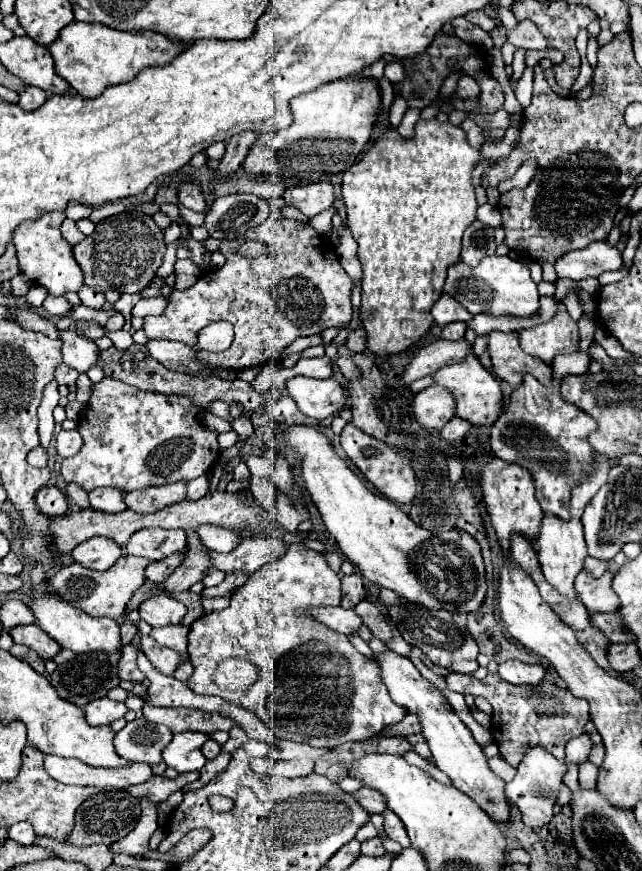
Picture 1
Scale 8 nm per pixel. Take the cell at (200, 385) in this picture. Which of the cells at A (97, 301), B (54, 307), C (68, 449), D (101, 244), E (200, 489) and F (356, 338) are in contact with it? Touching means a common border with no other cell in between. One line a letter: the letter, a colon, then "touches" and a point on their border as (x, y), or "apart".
A: apart
B: apart
C: apart
D: apart
E: apart
F: apart

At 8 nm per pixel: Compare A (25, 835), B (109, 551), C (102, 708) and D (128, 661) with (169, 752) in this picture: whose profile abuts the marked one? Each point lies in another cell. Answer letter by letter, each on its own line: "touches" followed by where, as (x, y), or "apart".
A: apart
B: apart
C: apart
D: apart

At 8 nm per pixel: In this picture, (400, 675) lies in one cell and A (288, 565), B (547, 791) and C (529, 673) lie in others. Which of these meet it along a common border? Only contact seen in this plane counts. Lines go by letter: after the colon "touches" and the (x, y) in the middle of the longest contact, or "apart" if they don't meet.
A: touches (388, 689)
B: touches (506, 796)
C: apart

